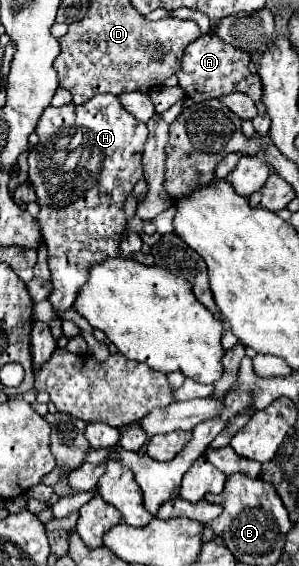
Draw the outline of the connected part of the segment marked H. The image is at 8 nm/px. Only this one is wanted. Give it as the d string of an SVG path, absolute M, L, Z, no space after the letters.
M102 93L84 105L46 107L36 133L40 141L28 153L28 179L38 197L38 223L48 247L54 285L48 301L56 311L64 311L88 281L90 265L118 255L120 237L126 231L122 205L142 179L140 159L148 129L120 107L116 95Z

